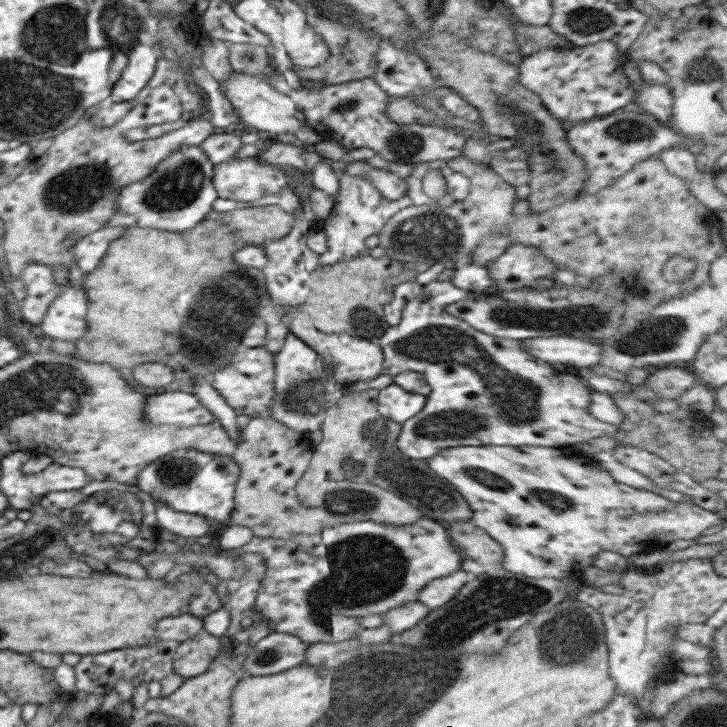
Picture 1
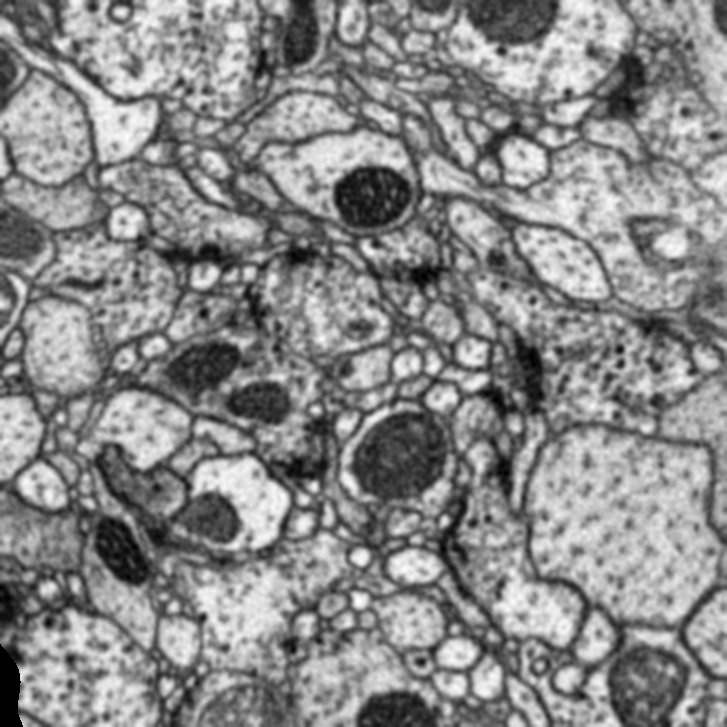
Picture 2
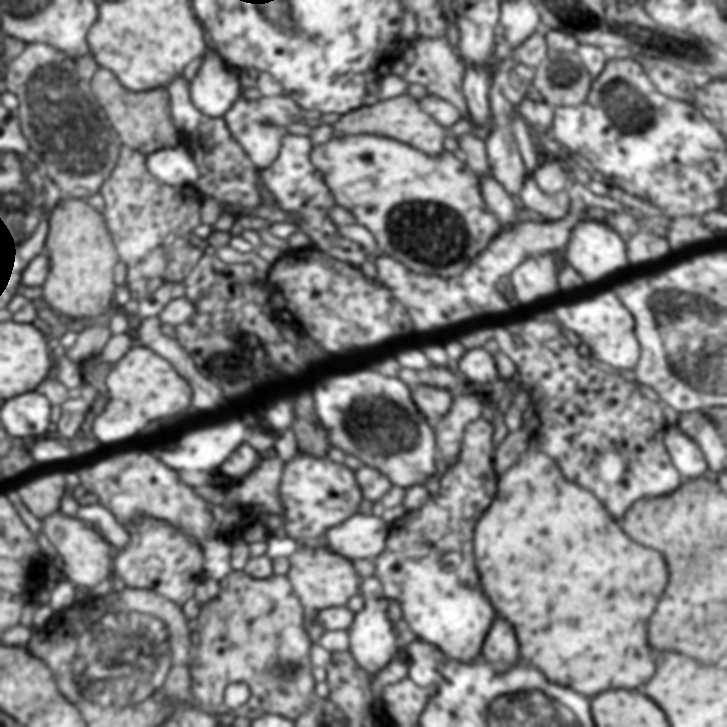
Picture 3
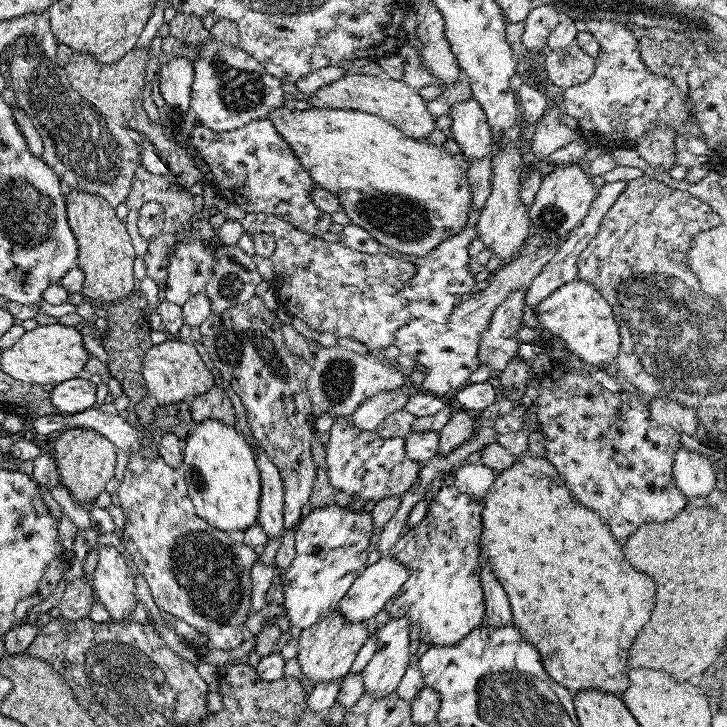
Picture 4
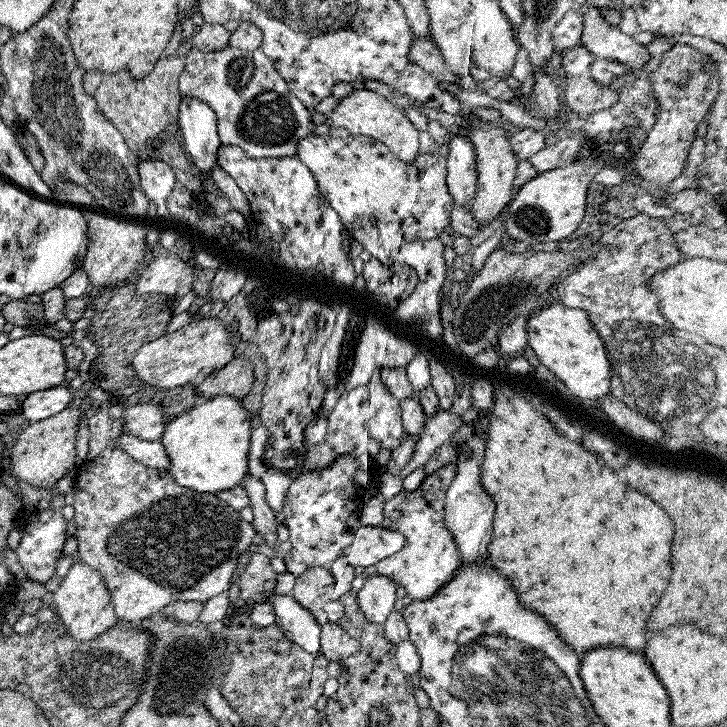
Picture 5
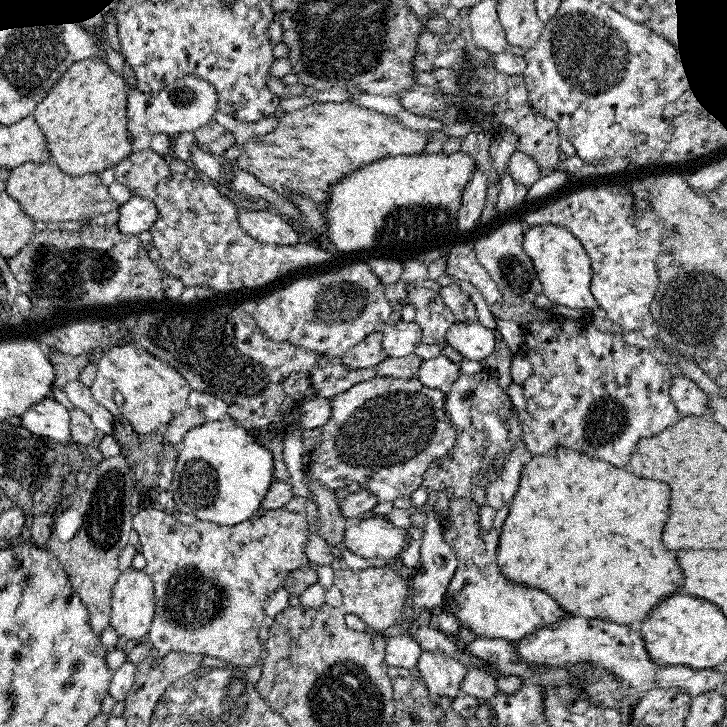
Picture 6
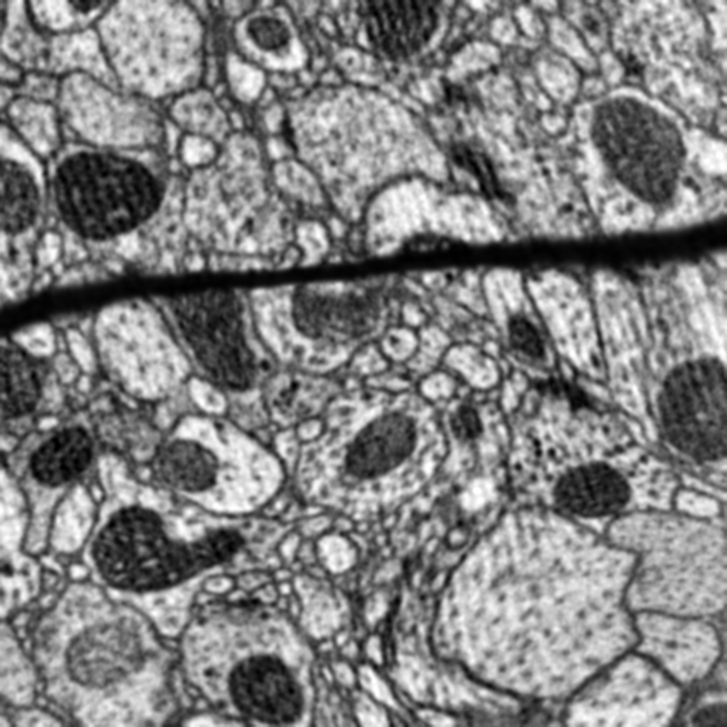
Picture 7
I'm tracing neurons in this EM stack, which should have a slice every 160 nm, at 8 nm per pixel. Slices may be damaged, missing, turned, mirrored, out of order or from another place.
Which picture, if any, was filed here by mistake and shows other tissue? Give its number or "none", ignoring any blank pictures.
1

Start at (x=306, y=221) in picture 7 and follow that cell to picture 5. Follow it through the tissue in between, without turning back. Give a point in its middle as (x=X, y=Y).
(x=254, y=110)

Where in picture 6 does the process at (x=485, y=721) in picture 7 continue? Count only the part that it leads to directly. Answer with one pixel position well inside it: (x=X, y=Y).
(x=482, y=601)

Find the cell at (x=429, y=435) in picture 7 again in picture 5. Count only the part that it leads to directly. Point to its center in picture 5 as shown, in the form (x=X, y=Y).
(x=351, y=427)

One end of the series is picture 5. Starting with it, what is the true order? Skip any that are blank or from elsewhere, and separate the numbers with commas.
5, 4, 3, 2, 6, 7

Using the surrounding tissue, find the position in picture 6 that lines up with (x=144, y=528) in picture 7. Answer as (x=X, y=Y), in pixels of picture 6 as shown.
(x=188, y=572)

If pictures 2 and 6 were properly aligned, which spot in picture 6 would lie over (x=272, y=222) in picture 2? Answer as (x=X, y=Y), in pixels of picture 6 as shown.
(x=288, y=251)

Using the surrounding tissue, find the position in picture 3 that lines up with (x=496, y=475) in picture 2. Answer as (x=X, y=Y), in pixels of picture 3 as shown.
(x=470, y=488)

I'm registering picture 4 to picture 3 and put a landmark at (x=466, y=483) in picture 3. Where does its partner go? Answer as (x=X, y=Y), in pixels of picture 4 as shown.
(x=462, y=497)

